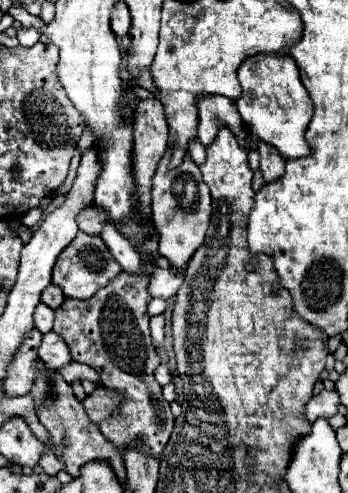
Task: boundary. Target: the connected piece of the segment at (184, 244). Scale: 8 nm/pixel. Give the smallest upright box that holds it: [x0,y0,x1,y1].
[152,151,212,271]

